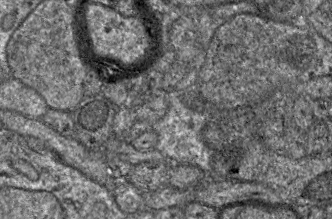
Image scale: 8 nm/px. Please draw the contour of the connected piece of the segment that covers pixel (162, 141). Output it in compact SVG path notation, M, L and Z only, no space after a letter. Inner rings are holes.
M183 91L167 93L168 111L151 129L157 133L155 149L161 152L171 164L188 164L210 173L212 150L202 138L204 127L211 121L208 116L195 110L182 100Z

